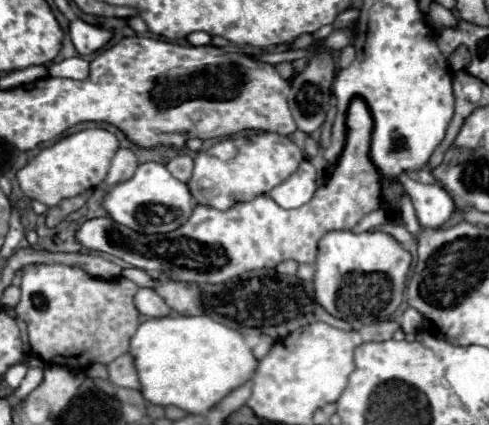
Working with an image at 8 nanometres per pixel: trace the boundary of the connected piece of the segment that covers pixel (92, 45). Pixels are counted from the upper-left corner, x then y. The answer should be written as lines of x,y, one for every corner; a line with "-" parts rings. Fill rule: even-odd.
75,19
71,23
69,35
71,35
71,41
73,41
75,49
79,51
79,55
91,55
91,53
99,51
113,37
113,33
109,29
89,25
81,19

